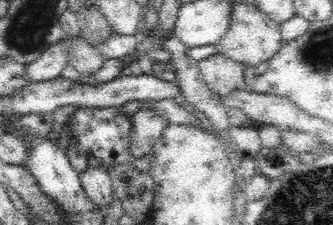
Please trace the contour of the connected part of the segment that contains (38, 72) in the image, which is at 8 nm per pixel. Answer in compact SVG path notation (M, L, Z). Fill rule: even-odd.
M60 40L51 44L33 63L26 67L24 78L29 84L39 81L49 81L60 75L68 64L66 43Z

